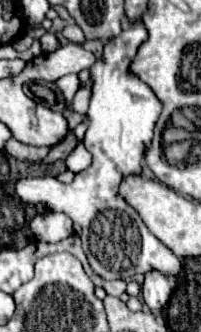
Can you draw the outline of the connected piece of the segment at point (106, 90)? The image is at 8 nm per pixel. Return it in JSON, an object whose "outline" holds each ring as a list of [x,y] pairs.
{"outline":[[[140,21],[134,23],[132,29],[122,31],[104,45],[102,61],[96,61],[90,69],[94,85],[90,109],[86,113],[88,131],[84,135],[84,147],[92,155],[92,165],[76,173],[72,183],[60,183],[56,177],[18,179],[16,183],[16,193],[24,203],[44,203],[52,211],[62,211],[74,221],[74,229],[82,239],[92,269],[104,279],[128,279],[148,269],[158,269],[168,277],[176,277],[182,269],[182,261],[162,245],[146,229],[138,213],[118,197],[120,177],[126,173],[140,173],[144,145],[150,143],[154,123],[162,111],[162,103],[150,89],[150,119],[144,119],[148,113],[148,85],[134,79],[128,71],[132,57],[146,37],[144,25]]]}

